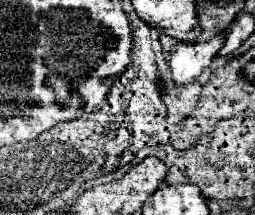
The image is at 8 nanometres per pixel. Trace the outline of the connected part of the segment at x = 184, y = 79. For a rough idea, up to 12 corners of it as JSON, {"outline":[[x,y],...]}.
{"outline":[[225,39],[177,43],[169,55],[173,83],[193,83]]}

